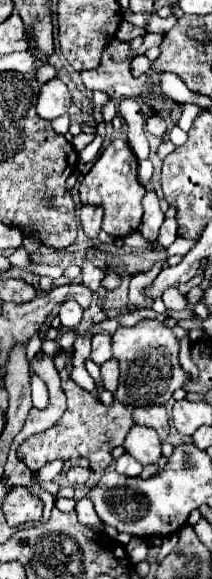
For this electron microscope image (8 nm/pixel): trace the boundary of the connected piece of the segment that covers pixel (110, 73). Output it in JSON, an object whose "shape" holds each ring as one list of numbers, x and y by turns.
{"shape":[[111,41,105,47,101,65,91,71,81,71,81,79,89,91,105,91,113,99,149,97,155,87,151,75,133,77,131,73,131,43]]}

